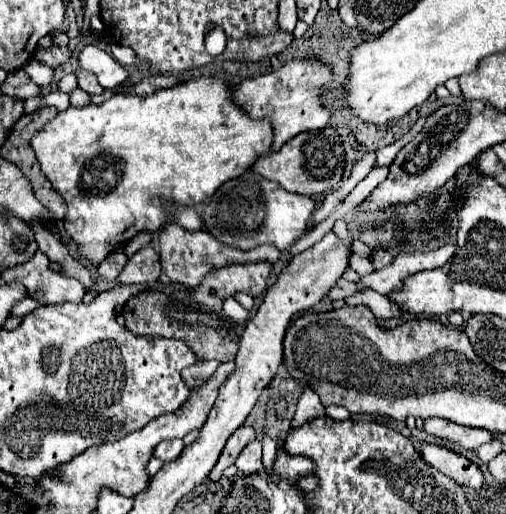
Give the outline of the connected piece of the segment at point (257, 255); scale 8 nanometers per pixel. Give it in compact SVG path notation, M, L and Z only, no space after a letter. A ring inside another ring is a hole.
M174 221L168 223L162 231L160 231L160 264L162 271L160 275L160 283L162 285L182 285L182 287L198 287L200 281L204 279L206 273L210 273L210 269L216 267L224 267L230 263L256 263L256 261L272 261L276 263L280 257L278 249L270 249L270 245L260 245L260 249L242 253L238 249L220 245L218 241L214 241L210 237L210 233L204 231L188 231L184 227L178 227Z

